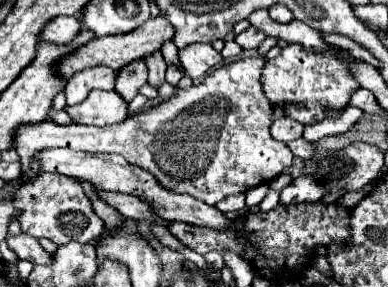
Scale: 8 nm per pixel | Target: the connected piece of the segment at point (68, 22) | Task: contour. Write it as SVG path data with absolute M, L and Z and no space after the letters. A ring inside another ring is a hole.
M58 16L46 24L42 32L42 40L52 44L64 44L64 42L72 42L76 34L80 34L78 16Z

